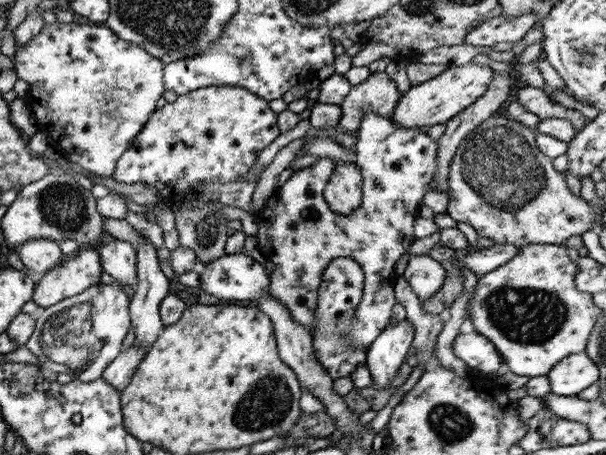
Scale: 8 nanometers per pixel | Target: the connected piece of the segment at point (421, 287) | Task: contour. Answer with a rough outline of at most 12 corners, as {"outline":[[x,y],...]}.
{"outline":[[410,256],[403,276],[423,304],[442,287],[443,266]]}

